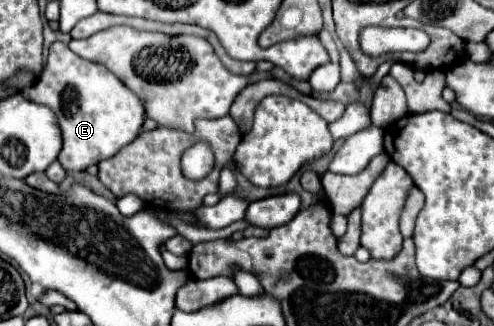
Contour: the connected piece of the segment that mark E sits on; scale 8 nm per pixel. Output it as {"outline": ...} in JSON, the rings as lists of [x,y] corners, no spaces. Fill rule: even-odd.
{"outline":[[[54,43],[50,47],[44,71],[20,93],[28,101],[46,105],[54,111],[62,131],[58,161],[66,171],[86,171],[88,165],[116,155],[124,145],[136,139],[144,121],[140,99],[104,65],[76,57],[66,43]]]}

